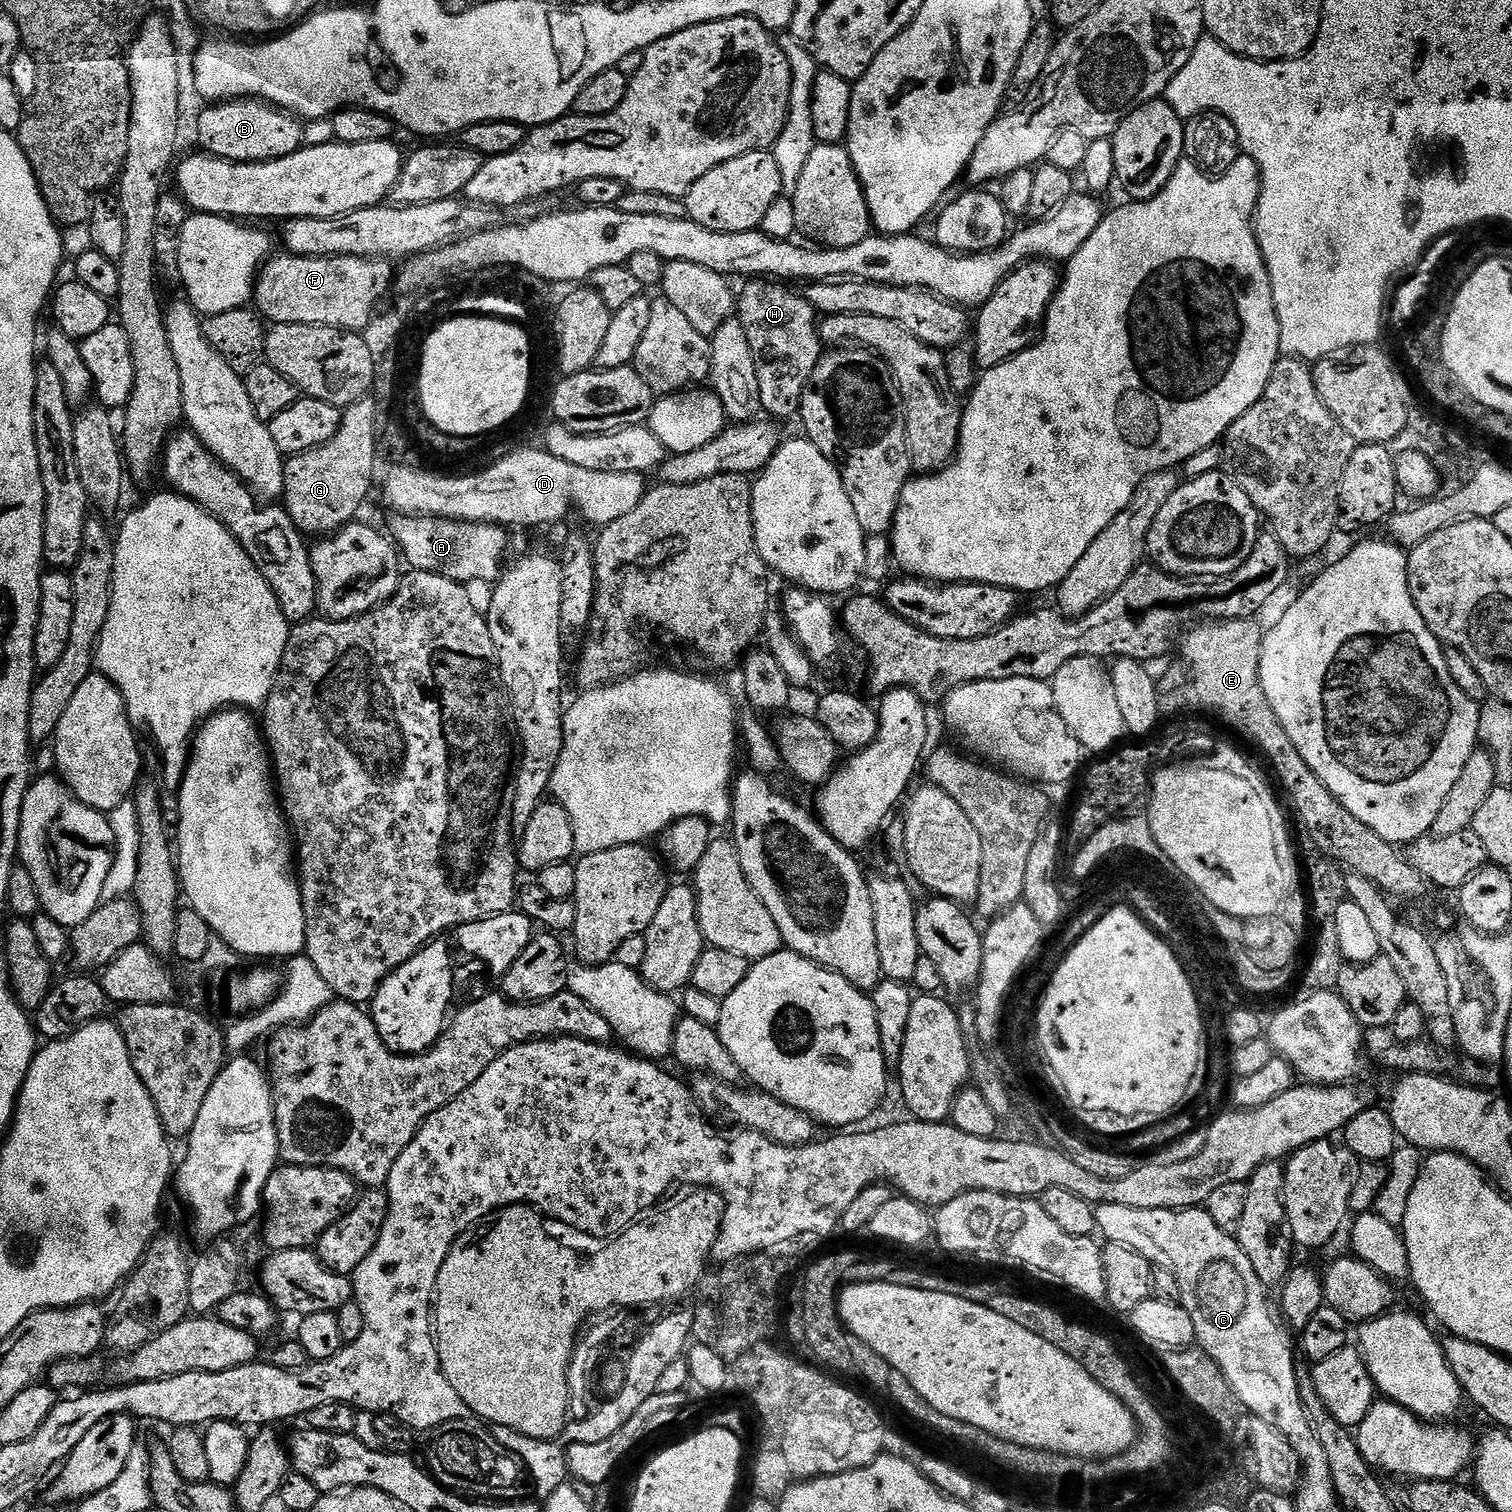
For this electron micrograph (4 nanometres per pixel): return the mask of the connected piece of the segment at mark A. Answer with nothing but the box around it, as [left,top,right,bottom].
[391,514,508,586]

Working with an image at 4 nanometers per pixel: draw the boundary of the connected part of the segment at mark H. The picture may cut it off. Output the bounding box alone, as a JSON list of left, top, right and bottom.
[738,278,822,421]

